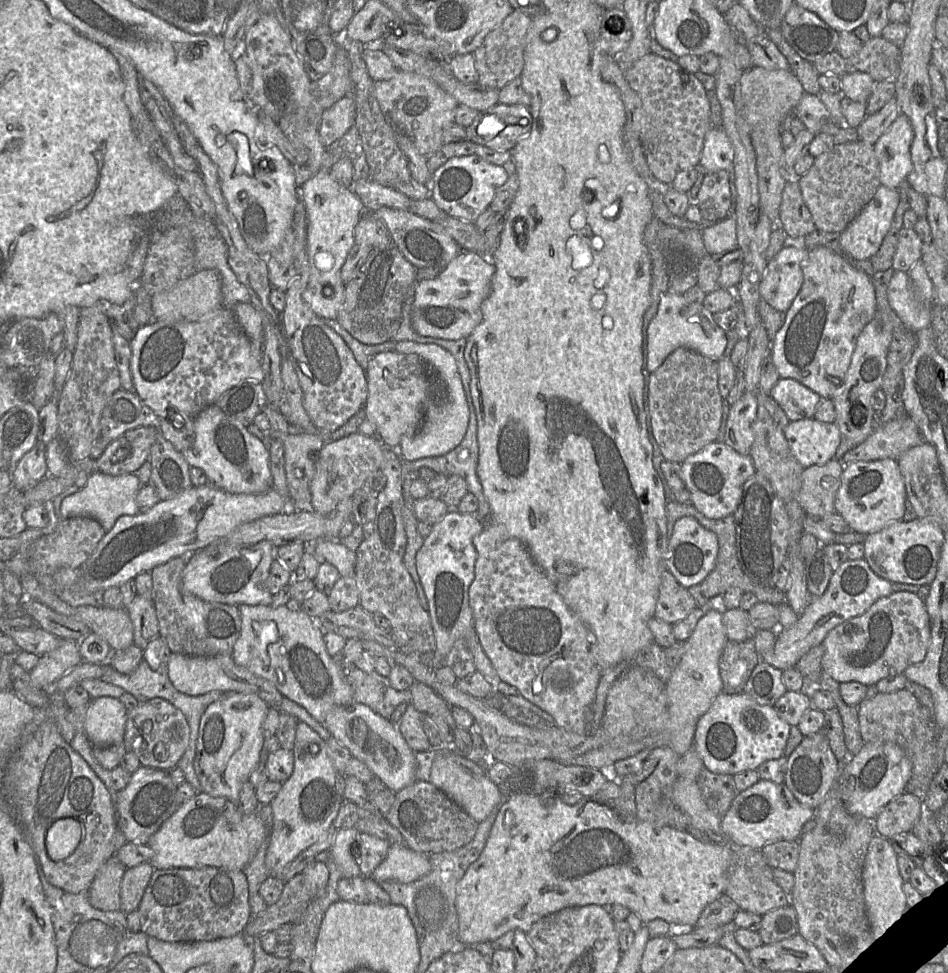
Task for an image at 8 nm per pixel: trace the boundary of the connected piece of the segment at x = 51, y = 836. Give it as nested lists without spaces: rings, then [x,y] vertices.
[[[73,818],[55,821],[46,834],[46,850],[54,861],[70,856],[79,845],[82,837],[82,825]]]

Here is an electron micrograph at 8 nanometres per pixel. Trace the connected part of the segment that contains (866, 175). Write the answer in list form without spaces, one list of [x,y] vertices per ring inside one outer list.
[[[861,141],[834,145],[829,151],[815,157],[810,169],[799,178],[803,201],[817,230],[841,233],[872,199],[880,186],[879,163],[873,146]]]

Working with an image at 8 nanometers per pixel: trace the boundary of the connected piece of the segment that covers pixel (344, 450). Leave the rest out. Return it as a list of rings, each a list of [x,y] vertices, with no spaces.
[[[355,432],[326,443],[320,449],[315,473],[310,484],[311,510],[321,516],[329,514],[341,501],[350,498],[365,485],[368,476],[379,470],[385,445],[375,436]]]

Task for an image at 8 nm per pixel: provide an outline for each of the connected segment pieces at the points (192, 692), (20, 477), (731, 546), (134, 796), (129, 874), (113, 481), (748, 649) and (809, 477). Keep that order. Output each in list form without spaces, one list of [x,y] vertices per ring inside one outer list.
[[[171,653],[167,667],[168,677],[173,686],[179,692],[189,696],[203,695],[211,691],[255,694],[260,697],[269,708],[277,709],[284,698],[271,682],[235,664],[230,655],[197,657]]]
[[[38,441],[35,445],[21,458],[18,464],[10,469],[12,485],[17,489],[24,491],[40,480],[46,477],[46,445]]]
[[[668,500],[665,504],[666,514],[666,536],[670,538],[673,530],[674,523],[681,517],[693,517],[704,528],[714,532],[718,539],[718,554],[715,568],[709,575],[699,584],[687,588],[691,596],[696,600],[697,607],[705,608],[709,600],[717,595],[724,595],[730,588],[740,588],[745,592],[754,594],[759,602],[780,605],[787,603],[786,592],[777,589],[776,587],[765,587],[753,583],[742,571],[737,558],[736,549],[736,530],[735,522],[732,515],[726,516],[721,519],[707,518],[699,512],[692,504],[681,504],[674,500]]]
[[[140,766],[131,774],[127,786],[118,792],[120,829],[126,841],[147,845],[150,837],[177,810],[177,786],[170,778],[170,772]]]
[[[148,862],[126,870],[120,890],[120,910],[122,912],[128,914],[139,908],[154,870]]]
[[[93,471],[83,488],[62,501],[60,506],[61,515],[63,518],[93,517],[107,533],[120,516],[136,515],[140,512],[136,503],[136,495],[141,486],[141,482],[134,473],[112,476]]]
[[[728,639],[719,659],[723,693],[729,695],[742,693],[753,669],[760,661],[753,639],[744,641]]]
[[[831,459],[824,465],[812,465],[804,469],[798,502],[807,515],[823,518],[836,513],[834,502],[841,484],[840,477],[843,467],[841,461]]]

